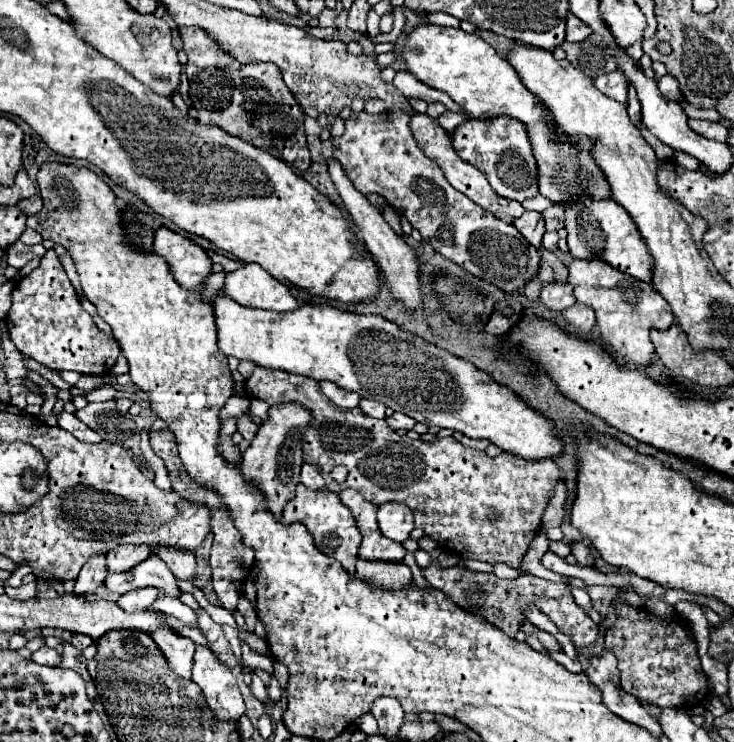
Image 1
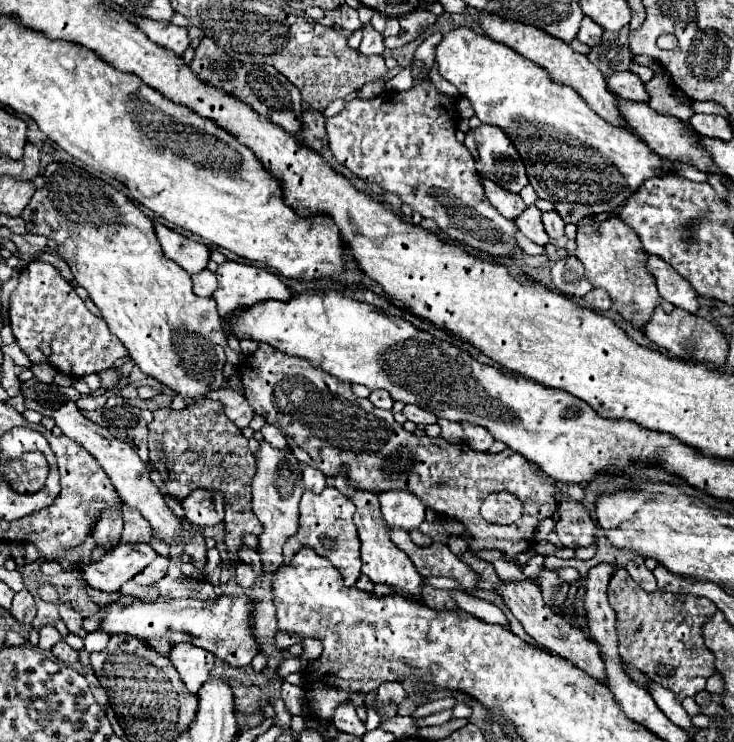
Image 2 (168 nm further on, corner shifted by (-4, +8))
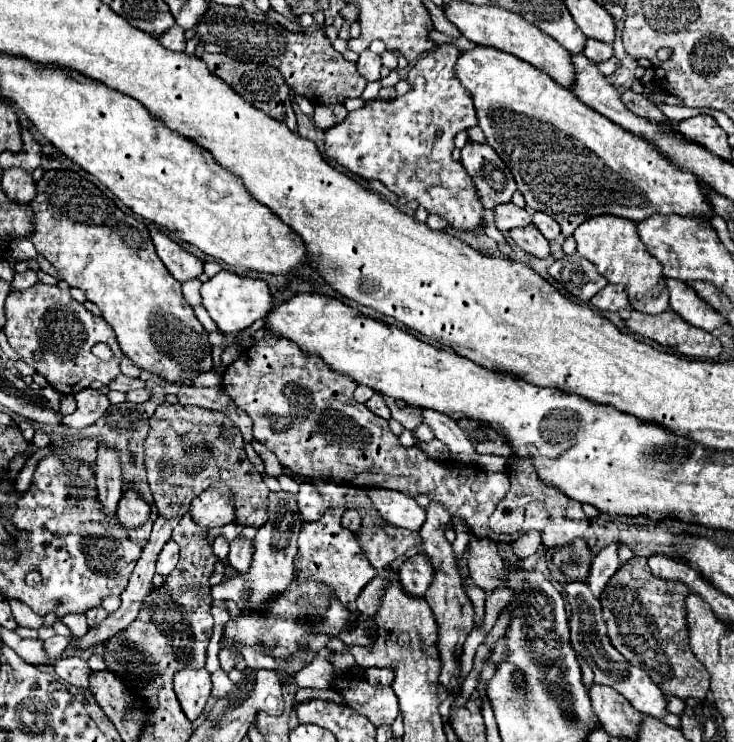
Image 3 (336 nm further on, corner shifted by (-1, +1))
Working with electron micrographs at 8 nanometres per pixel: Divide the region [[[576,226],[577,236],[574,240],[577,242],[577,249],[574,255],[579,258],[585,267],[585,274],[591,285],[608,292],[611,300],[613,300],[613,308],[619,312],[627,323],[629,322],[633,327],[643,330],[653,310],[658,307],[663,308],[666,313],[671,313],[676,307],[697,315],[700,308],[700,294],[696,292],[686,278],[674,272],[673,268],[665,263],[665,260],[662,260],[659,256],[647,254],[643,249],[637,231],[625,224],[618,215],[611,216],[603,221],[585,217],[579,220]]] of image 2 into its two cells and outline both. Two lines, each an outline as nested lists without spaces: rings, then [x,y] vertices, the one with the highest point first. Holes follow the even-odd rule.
[[[618,215],[611,216],[606,220],[599,221],[595,218],[585,217],[579,220],[577,226],[577,236],[574,240],[577,242],[577,249],[575,250],[575,256],[579,258],[583,266],[585,267],[585,274],[588,277],[589,282],[595,288],[602,288],[606,290],[613,300],[613,308],[616,309],[622,318],[633,327],[644,329],[647,325],[647,321],[655,308],[663,308],[666,313],[671,313],[675,309],[673,303],[667,302],[664,298],[661,298],[656,286],[656,280],[652,272],[647,268],[648,255],[643,249],[639,235],[637,231],[630,228],[628,224],[625,224]]]
[[[647,255],[647,268],[655,277],[661,298],[673,303],[676,308],[682,308],[685,312],[697,315],[700,308],[700,294],[686,278],[674,272],[665,260],[659,256]]]

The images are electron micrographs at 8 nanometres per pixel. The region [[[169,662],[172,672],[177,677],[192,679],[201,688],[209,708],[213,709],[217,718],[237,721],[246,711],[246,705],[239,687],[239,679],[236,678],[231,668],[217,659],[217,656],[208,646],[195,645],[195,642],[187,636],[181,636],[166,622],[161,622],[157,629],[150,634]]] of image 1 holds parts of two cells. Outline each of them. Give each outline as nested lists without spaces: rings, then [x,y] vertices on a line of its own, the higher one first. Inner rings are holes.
[[[164,621],[150,635],[167,658],[172,672],[177,677],[192,679],[195,642],[187,636],[181,636]]]
[[[197,645],[192,667],[192,680],[201,688],[209,708],[213,709],[217,718],[237,721],[246,711],[246,705],[239,687],[239,679],[227,664],[223,664],[208,646]]]

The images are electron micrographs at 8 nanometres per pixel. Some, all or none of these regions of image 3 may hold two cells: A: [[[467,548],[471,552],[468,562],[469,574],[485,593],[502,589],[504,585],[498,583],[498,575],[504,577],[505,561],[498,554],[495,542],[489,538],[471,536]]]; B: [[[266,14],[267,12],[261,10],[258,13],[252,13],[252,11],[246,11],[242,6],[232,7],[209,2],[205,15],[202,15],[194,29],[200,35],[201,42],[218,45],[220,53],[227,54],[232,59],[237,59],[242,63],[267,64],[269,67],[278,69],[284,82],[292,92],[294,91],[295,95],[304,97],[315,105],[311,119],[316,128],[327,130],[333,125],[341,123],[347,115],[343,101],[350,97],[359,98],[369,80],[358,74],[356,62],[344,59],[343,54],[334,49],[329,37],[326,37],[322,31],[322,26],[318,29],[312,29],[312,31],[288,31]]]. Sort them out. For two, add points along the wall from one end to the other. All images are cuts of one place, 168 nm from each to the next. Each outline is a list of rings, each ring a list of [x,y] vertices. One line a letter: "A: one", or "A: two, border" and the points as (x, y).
A: one
B: two, border (342, 103), (318, 103), (315, 106)

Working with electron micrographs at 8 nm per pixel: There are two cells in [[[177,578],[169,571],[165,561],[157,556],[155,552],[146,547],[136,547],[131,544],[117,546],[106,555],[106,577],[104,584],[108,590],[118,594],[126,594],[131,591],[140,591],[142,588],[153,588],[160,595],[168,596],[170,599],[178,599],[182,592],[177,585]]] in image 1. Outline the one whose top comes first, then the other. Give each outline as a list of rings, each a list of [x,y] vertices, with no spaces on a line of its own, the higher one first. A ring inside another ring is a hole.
[[[131,544],[117,546],[106,555],[106,575],[120,575],[123,572],[130,572],[152,553],[146,547],[136,547]]]
[[[153,552],[130,572],[123,572],[120,575],[106,575],[104,584],[108,590],[121,595],[151,587],[159,591],[160,595],[168,596],[170,599],[178,599],[182,592],[177,581],[165,561]]]

